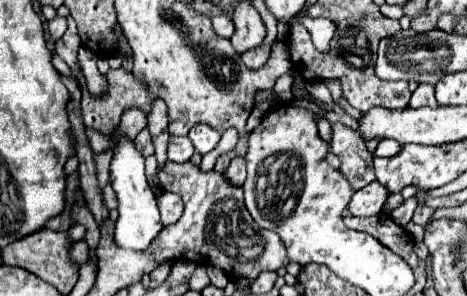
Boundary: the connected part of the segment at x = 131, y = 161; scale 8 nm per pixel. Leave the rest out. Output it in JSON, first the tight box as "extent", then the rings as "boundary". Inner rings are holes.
{"extent":[111,137,163,251],"boundary":[[[121,137],[117,147],[113,149],[111,159],[111,181],[119,201],[119,219],[115,223],[115,245],[123,249],[147,251],[151,243],[157,239],[159,231],[163,231],[163,223],[159,217],[159,209],[155,203],[155,193],[149,187],[143,171],[143,155],[135,149],[133,141]]]}

